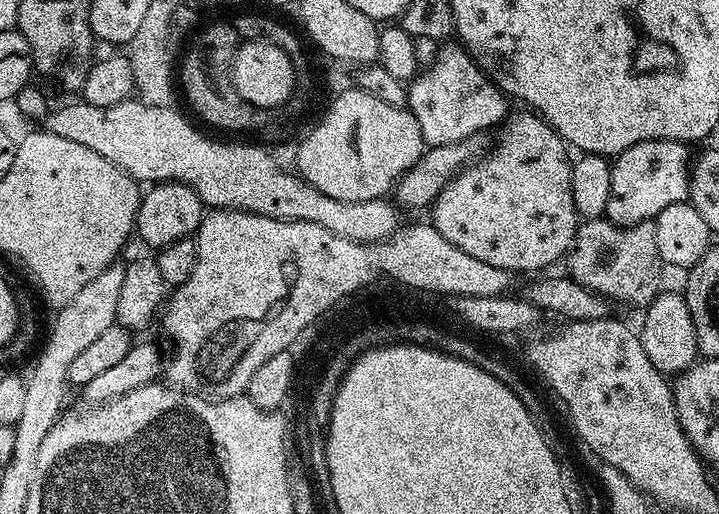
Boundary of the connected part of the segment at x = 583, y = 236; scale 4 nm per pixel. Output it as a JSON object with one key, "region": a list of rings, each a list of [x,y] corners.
{"region":[[[607,218],[584,220],[577,227],[576,238],[568,250],[567,275],[574,283],[588,288],[609,302],[643,309],[661,291],[660,275],[666,271],[666,265],[658,254],[655,229],[655,223],[650,220],[644,220],[629,228],[621,228]]]}

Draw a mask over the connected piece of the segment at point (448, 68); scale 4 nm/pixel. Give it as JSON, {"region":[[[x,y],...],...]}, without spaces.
{"region":[[[444,42],[437,48],[440,49],[432,65],[425,72],[417,71],[407,85],[407,109],[418,122],[428,148],[461,144],[471,136],[487,133],[487,128],[495,129],[510,112],[509,97],[479,68],[464,47],[456,42]]]}

